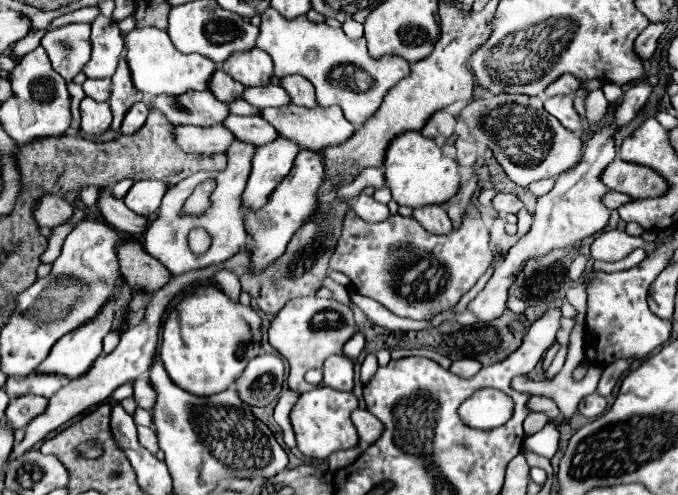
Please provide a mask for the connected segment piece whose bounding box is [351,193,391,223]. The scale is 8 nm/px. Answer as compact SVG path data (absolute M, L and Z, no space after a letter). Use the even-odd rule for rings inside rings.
M359 195L357 201L351 203L351 209L363 219L363 221L371 221L371 223L379 223L383 219L387 219L391 213L389 213L389 207L387 205L381 205L377 203L373 197L367 197L367 195Z

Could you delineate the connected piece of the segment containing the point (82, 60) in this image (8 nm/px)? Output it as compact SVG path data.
M69 23L57 29L49 29L41 45L45 47L53 69L69 83L89 61L91 41L89 41L89 23Z

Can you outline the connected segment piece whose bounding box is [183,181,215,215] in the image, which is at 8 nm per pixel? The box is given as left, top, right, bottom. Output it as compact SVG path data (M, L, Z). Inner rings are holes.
M203 181L203 183L193 191L193 195L187 199L183 211L185 211L185 213L191 213L191 215L203 213L203 211L209 207L209 195L211 195L213 187L215 187L213 181Z

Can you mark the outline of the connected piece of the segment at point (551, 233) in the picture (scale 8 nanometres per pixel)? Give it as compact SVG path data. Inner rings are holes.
M639 81L639 83L631 85L625 91L623 99L619 103L615 103L613 121L609 125L605 125L601 131L597 131L585 143L585 153L583 153L581 163L575 169L559 175L553 191L549 191L547 195L537 199L531 229L509 249L505 261L495 269L495 273L489 279L489 283L485 285L485 289L469 303L469 309L481 321L493 321L493 319L501 317L501 313L507 307L509 287L511 287L515 275L525 267L525 263L529 259L539 257L539 255L547 255L547 251L553 251L553 249L559 249L559 247L573 247L579 241L583 241L585 237L597 235L599 231L603 231L607 227L607 223L609 223L609 209L601 203L601 195L607 191L607 187L599 181L599 175L617 157L615 133L635 119L637 111L645 105L649 93L651 93L651 85L647 81Z

